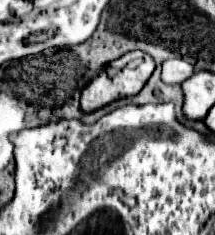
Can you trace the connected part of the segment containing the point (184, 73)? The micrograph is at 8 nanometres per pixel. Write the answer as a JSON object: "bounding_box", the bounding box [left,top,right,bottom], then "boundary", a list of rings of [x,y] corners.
{"bounding_box":[163,58,193,84],"boundary":[[[171,58],[163,62],[163,82],[171,82],[171,84],[179,84],[183,80],[187,80],[193,74],[193,66],[181,58]]]}

